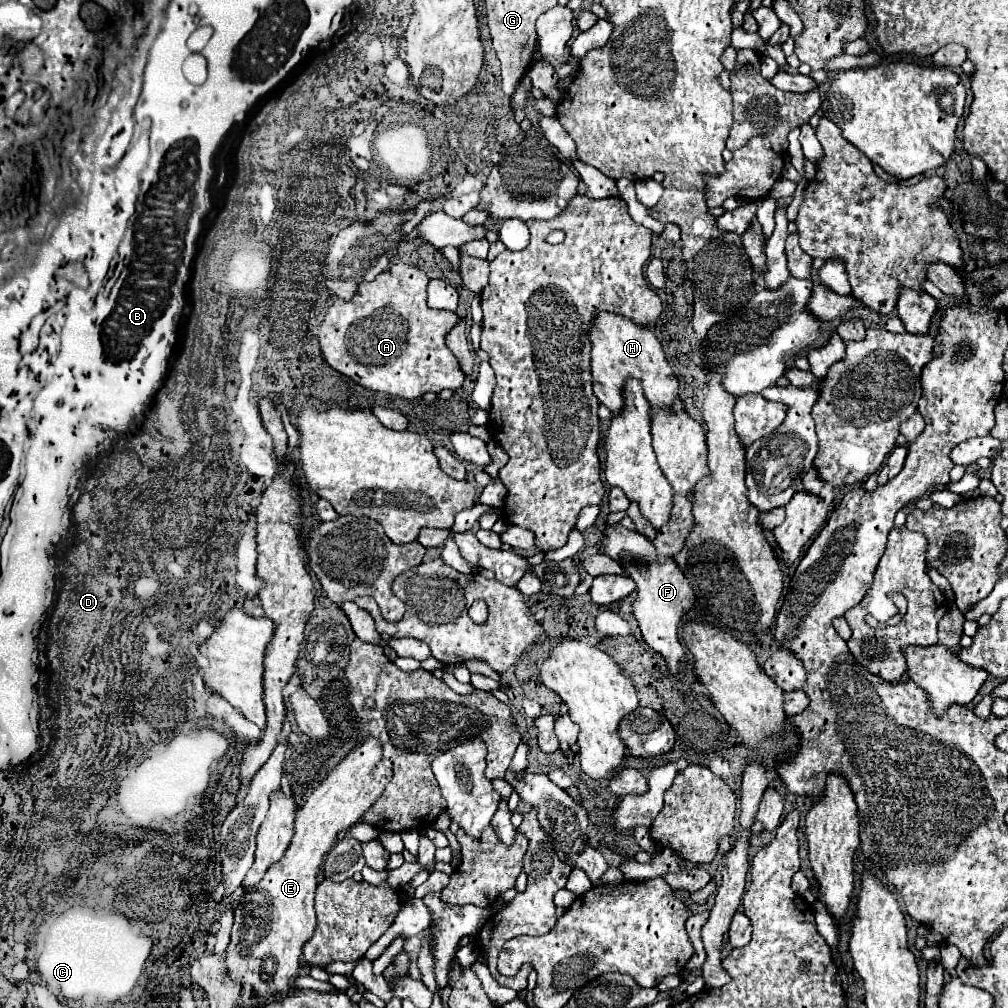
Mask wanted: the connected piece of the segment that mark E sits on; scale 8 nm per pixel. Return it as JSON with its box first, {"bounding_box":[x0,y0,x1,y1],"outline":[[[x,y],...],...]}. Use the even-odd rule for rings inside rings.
{"bounding_box":[225,739,391,1001],"outline":[[[367,739],[351,749],[297,813],[293,839],[285,855],[269,867],[261,883],[247,887],[245,895],[239,897],[233,909],[233,931],[225,963],[231,979],[253,987],[253,995],[271,1001],[289,993],[293,979],[299,975],[301,949],[311,939],[317,925],[313,901],[321,863],[329,853],[329,847],[337,843],[337,833],[359,821],[359,817],[383,793],[389,779],[391,769],[383,763],[377,739]],[[259,965],[263,965],[263,971],[259,971]]]}

